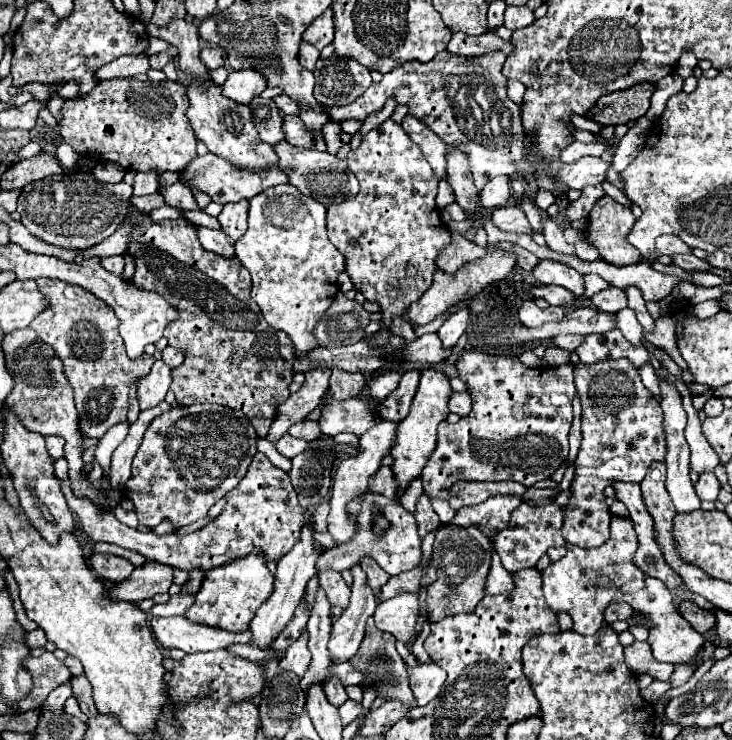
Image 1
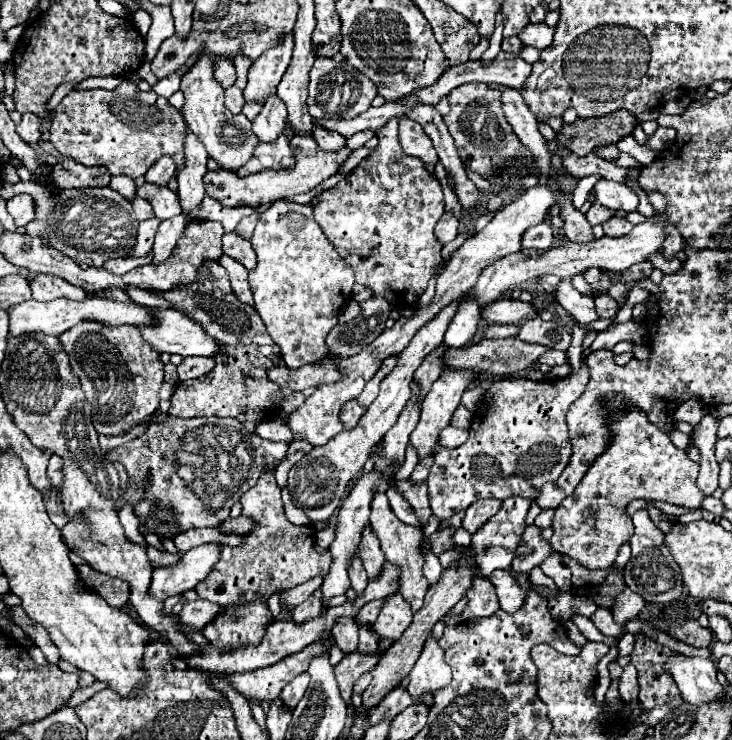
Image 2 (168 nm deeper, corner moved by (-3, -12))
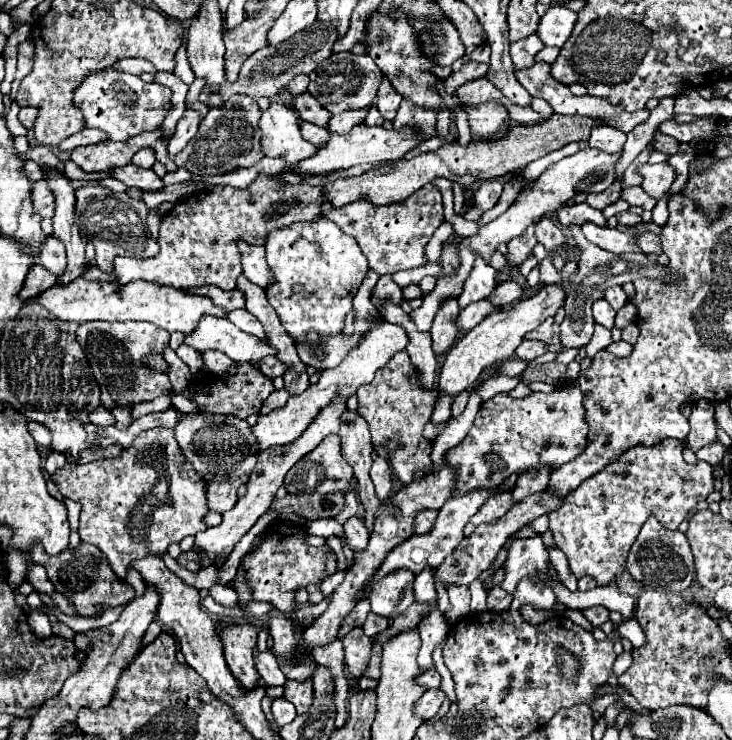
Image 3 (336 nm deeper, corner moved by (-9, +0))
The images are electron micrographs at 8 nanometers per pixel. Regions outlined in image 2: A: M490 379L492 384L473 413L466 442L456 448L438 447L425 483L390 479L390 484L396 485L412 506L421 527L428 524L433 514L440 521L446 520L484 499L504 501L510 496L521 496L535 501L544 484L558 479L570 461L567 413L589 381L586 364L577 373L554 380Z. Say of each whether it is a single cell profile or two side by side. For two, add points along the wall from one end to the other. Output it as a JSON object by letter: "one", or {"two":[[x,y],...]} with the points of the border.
{"A":{"two":[[425,483],[428,504],[433,513]]}}

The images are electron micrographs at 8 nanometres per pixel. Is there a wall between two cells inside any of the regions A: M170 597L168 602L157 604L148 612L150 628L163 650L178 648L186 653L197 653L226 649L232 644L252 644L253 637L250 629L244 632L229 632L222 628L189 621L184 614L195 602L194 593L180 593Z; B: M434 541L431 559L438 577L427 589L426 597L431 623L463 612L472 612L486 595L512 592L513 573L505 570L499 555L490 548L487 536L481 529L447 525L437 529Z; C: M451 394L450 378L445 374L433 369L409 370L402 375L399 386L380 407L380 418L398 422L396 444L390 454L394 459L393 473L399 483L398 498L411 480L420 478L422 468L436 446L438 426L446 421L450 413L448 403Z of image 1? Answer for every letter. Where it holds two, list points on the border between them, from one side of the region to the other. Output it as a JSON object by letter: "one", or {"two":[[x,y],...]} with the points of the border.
{"A":{"two":[[183,615],[152,616],[149,618]]},"B":{"two":[[494,553],[491,556],[485,580],[484,590],[486,594]]},"C":{"two":[[422,371],[416,391],[410,401],[409,409],[398,423]]}}

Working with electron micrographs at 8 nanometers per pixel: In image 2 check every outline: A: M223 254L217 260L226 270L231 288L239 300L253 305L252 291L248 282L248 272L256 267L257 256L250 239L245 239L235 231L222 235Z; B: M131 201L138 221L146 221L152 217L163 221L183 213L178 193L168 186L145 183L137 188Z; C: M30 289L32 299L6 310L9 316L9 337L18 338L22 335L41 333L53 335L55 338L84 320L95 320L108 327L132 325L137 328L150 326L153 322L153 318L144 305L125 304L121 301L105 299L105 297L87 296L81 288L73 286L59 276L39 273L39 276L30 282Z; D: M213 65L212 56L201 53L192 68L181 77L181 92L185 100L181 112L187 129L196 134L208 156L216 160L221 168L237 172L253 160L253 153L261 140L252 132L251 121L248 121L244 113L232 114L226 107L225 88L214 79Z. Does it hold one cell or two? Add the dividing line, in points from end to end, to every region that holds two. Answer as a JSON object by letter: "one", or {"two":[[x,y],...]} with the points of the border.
{"A":{"two":[[223,254],[239,261],[248,270]]},"B":{"two":[[136,195],[143,197],[150,204],[155,216]]},"C":{"two":[[88,296],[81,300],[67,297],[58,297],[49,301],[32,299]]},"D":"one"}

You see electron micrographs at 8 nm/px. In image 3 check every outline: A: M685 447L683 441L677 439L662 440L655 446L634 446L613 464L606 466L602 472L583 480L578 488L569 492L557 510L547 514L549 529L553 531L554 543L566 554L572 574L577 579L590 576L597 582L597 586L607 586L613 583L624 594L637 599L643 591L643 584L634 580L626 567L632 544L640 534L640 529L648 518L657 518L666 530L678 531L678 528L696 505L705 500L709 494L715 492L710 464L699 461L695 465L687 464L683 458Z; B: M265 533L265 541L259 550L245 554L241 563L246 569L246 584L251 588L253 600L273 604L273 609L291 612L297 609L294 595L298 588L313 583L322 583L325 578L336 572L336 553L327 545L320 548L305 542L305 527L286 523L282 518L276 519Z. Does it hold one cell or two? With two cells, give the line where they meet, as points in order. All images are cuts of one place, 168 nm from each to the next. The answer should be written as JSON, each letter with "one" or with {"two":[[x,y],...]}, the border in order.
{"A":"one","B":"one"}

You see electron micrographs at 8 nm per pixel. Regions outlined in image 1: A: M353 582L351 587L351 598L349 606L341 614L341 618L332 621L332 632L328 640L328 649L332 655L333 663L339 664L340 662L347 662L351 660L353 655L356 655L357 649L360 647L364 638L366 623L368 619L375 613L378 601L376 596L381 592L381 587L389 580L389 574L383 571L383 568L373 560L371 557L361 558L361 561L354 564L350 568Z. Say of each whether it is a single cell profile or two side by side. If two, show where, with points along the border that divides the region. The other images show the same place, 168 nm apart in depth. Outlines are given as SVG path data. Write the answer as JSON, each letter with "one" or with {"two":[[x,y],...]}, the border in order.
{"A":{"two":[[359,563],[368,586],[375,597]]}}

